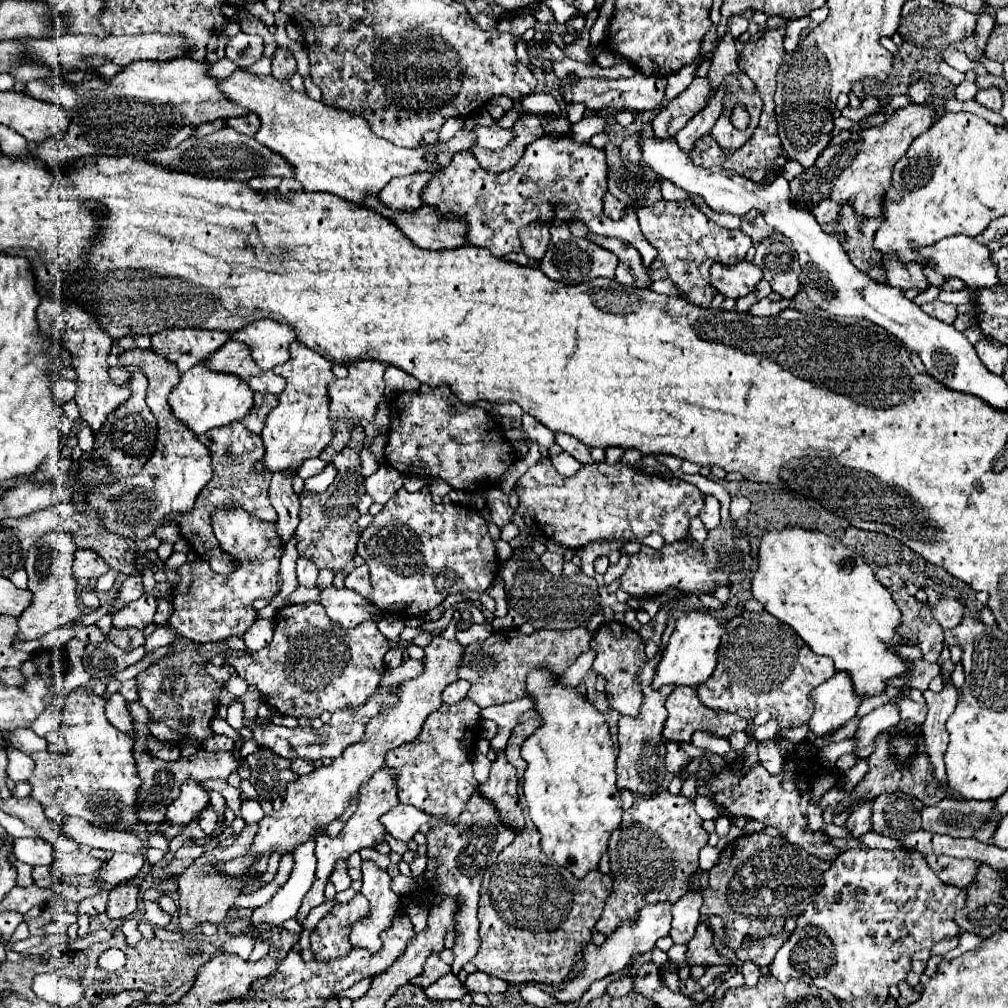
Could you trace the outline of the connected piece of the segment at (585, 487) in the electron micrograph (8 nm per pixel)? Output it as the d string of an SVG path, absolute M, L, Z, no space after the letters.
M542 457L519 479L515 493L519 495L519 511L523 515L533 515L539 523L539 529L549 539L569 549L581 549L591 541L613 541L613 539L633 541L643 539L649 533L659 533L665 539L665 543L675 543L687 535L691 519L695 519L703 509L703 493L695 485L679 477L671 479L663 479L659 475L651 477L649 473L643 473L621 461L615 465L609 465L605 461L583 465L575 475L563 477L555 471L548 457Z

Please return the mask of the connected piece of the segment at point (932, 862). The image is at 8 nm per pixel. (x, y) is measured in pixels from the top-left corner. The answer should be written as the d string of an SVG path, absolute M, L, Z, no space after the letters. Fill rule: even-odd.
M929 855L927 857L929 867L939 875L941 881L957 885L965 889L975 881L975 873L979 873L981 861L973 859L955 859L955 857L943 857L943 855Z

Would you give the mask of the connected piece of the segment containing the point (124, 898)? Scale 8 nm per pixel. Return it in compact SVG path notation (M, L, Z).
M123 883L115 889L109 891L109 901L107 901L107 915L111 919L125 919L133 911L137 911L137 897L141 893L139 885Z

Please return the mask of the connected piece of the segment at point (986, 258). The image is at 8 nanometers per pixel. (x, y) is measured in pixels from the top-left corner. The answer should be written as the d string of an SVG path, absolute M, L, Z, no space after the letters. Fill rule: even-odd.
M967 235L945 237L945 239L937 241L935 245L919 249L919 255L923 255L927 259L927 265L933 267L937 273L941 273L945 277L959 277L971 289L979 289L979 287L985 287L985 285L991 287L991 285L997 285L997 281L999 281L995 265L991 263L989 249L981 243L977 243L973 237L967 237Z

